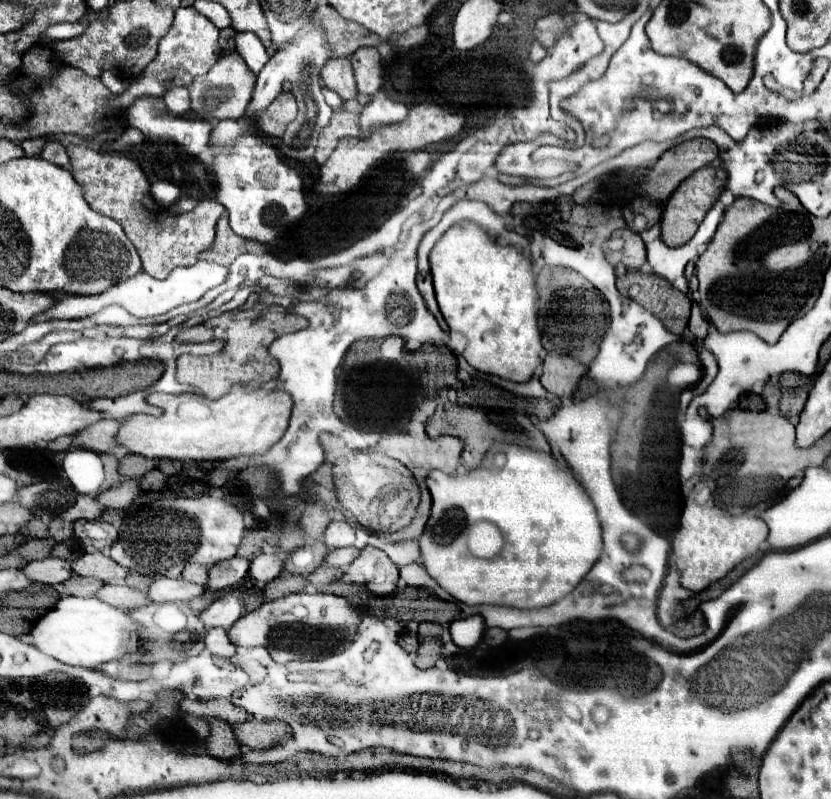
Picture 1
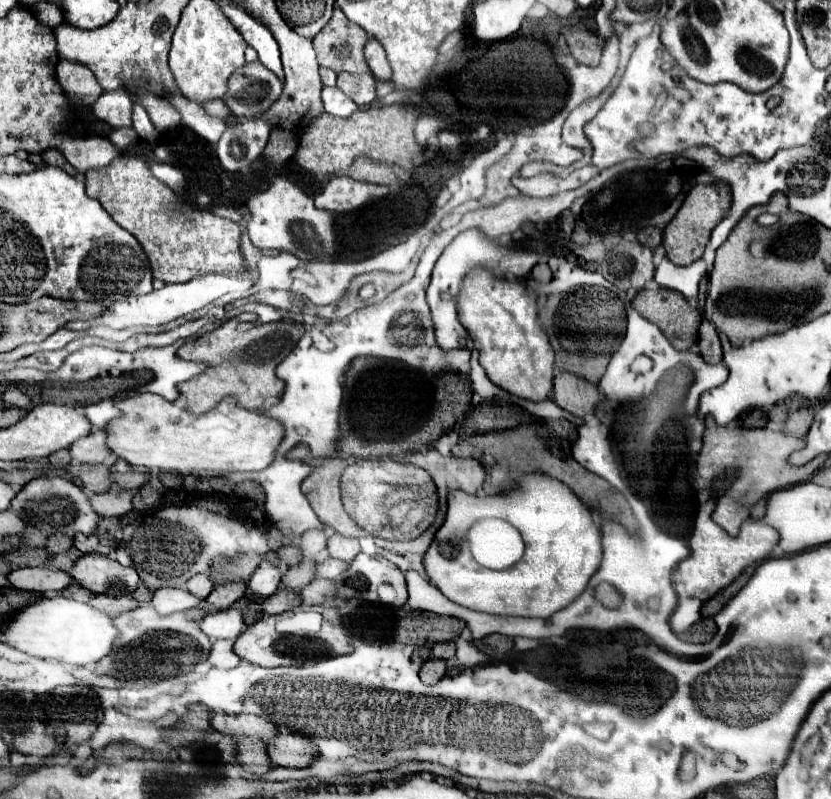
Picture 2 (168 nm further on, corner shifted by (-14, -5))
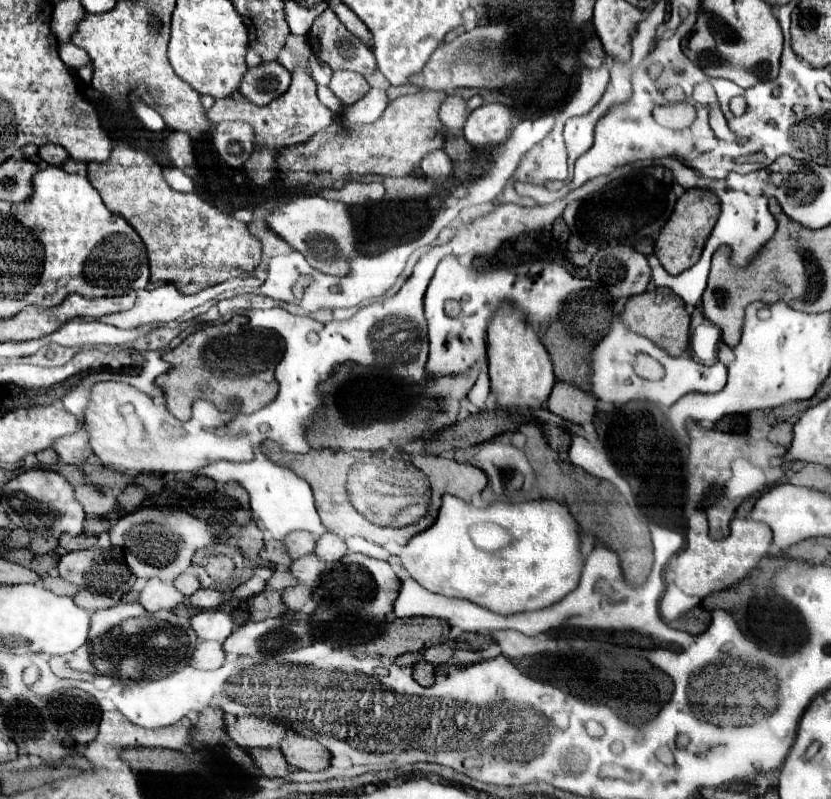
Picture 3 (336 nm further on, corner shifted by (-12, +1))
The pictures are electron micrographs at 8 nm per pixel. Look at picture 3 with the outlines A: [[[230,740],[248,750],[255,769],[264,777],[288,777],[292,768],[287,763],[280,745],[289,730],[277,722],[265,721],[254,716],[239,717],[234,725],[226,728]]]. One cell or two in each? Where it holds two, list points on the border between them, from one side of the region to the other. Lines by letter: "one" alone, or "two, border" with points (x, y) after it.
A: two, border (279, 748), (256, 747), (248, 750)

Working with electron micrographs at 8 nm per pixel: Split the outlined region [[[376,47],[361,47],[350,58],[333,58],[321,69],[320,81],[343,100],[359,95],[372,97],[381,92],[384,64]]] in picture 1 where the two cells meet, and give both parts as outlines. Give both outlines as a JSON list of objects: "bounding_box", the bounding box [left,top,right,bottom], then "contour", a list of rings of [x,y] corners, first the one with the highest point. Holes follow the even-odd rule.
[{"bounding_box":[350,47,384,97],"contour":[[[361,47],[350,58],[359,95],[372,97],[381,92],[384,64],[376,47]]]},{"bounding_box":[320,58,357,100],"contour":[[[333,58],[321,69],[320,81],[343,100],[351,100],[357,96],[355,75],[349,58]]]}]

